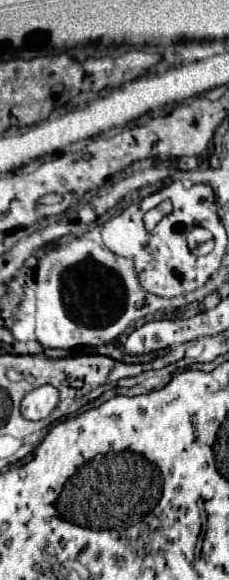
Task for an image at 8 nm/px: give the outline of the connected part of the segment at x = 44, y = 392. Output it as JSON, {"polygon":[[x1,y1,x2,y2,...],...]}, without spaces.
{"polygon":[[40,386,38,390,32,390,22,400,22,416,26,420,42,420,52,414,52,410,58,404,58,390,54,386]]}

